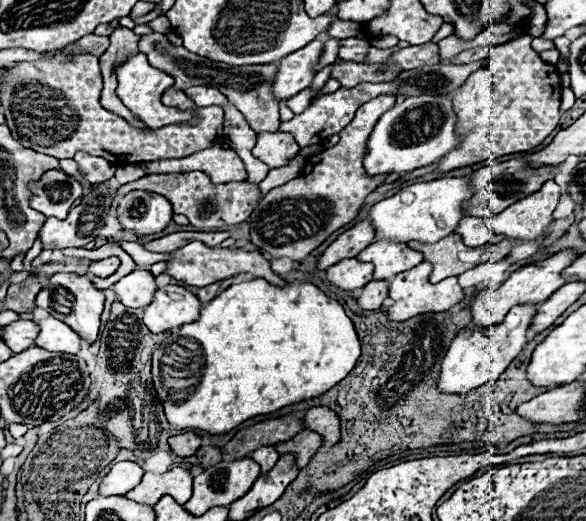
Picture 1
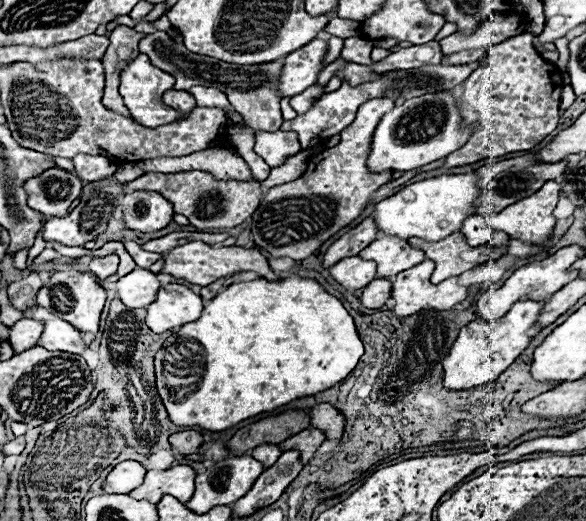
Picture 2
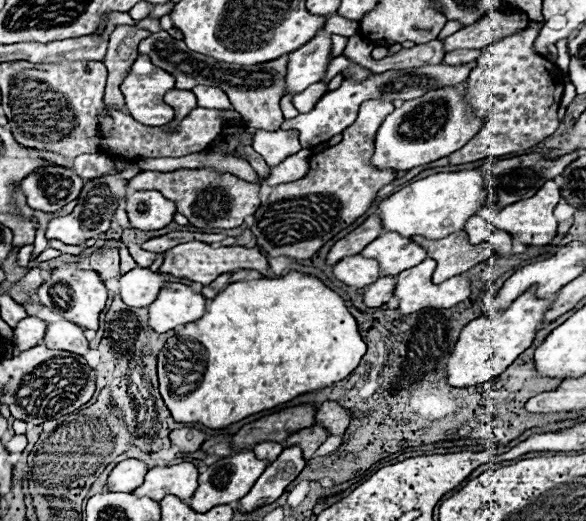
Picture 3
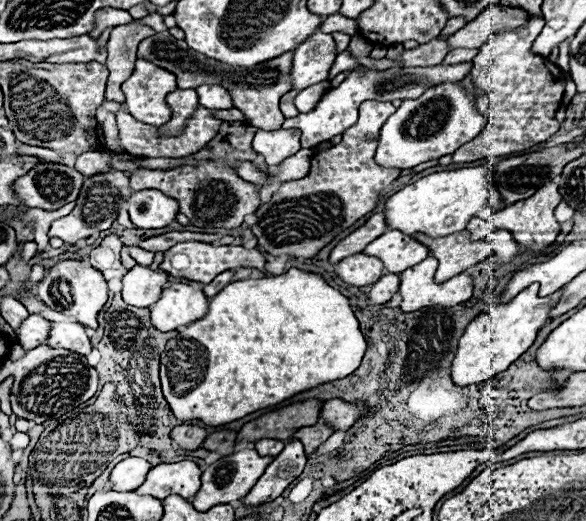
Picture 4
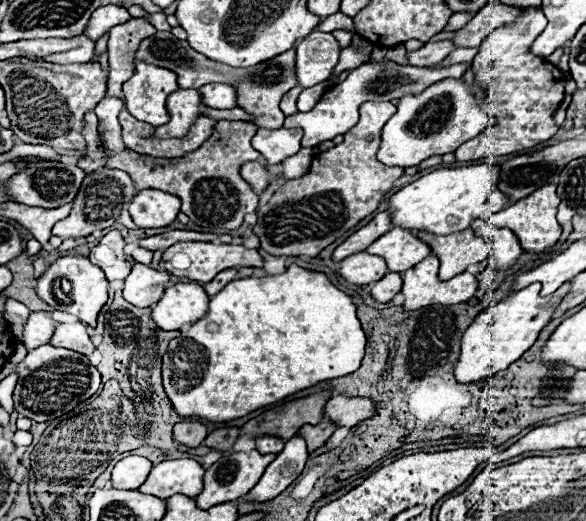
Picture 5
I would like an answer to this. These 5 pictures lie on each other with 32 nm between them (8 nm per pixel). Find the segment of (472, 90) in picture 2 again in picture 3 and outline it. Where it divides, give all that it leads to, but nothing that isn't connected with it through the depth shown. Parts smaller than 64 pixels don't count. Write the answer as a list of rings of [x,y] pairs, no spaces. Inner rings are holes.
[[[530,22],[524,30],[504,36],[500,40],[490,42],[482,56],[476,60],[476,68],[470,72],[468,84],[466,84],[466,100],[476,116],[484,120],[482,132],[478,132],[468,144],[464,144],[460,150],[450,154],[450,164],[466,164],[476,162],[484,158],[502,157],[514,152],[524,152],[540,142],[544,142],[550,134],[558,130],[558,108],[560,108],[560,96],[564,92],[564,82],[560,80],[562,72],[556,64],[542,58],[540,54],[532,52],[532,44],[540,32],[540,22]]]

